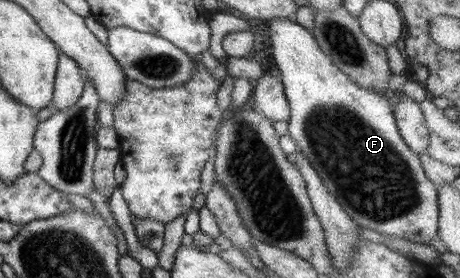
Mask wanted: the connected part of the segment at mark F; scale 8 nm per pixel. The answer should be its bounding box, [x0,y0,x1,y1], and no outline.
[265,17,438,243]

